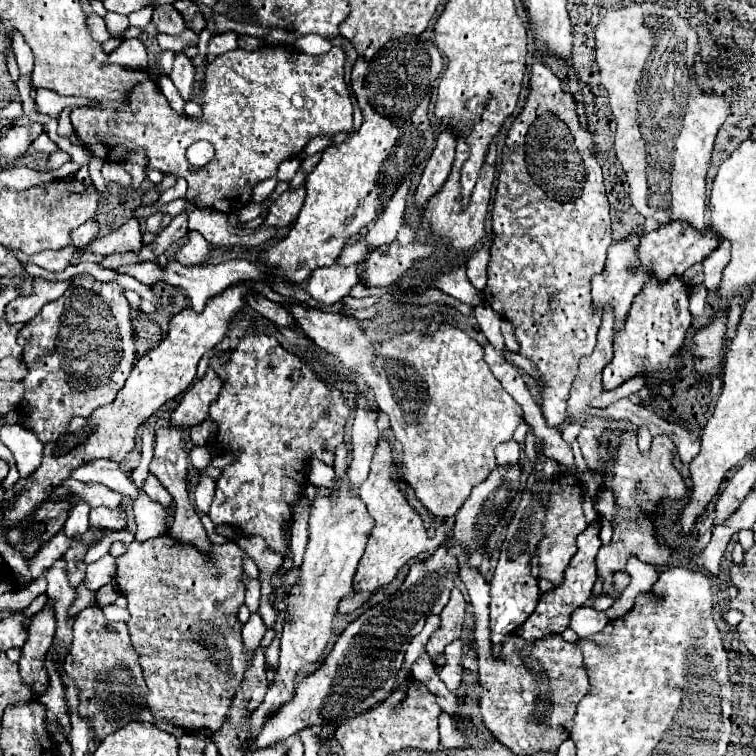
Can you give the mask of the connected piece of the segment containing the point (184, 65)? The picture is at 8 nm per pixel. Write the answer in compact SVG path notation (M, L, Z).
M175 52L175 62L173 62L173 70L169 74L169 78L173 80L173 84L177 86L179 94L189 100L191 92L193 92L193 76L195 76L195 68L191 64L191 60L185 56L185 52Z

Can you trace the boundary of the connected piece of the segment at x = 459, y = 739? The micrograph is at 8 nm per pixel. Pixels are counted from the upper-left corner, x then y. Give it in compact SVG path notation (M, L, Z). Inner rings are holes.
M444 710L441 715L438 725L441 749L466 747L466 738L463 732L455 727L452 723L454 721Z

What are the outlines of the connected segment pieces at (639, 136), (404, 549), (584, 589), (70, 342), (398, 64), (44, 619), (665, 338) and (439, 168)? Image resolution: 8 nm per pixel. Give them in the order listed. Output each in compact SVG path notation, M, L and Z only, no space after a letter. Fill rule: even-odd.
M641 2L619 10L609 10L595 28L593 36L601 84L609 92L611 112L617 120L615 154L623 166L633 208L645 218L651 214L657 224L685 220L697 230L707 228L707 170L711 164L715 136L731 108L723 96L713 90L705 90L695 78L695 58L701 50L697 32L677 12L677 8L661 2Z
M379 442L379 446L375 448L375 454L373 454L371 472L359 488L359 496L365 500L369 514L375 518L375 528L369 536L365 554L361 556L357 572L353 576L353 598L343 600L339 604L339 614L351 614L359 606L367 604L377 590L387 586L397 576L397 572L403 568L403 564L407 564L411 558L415 558L417 554L421 554L423 550L427 550L431 546L431 540L427 538L421 516L409 506L409 502L405 500L403 492L399 490L399 484L393 474L395 474L395 466L393 466L391 448L387 442Z
M599 522L591 524L585 532L581 532L577 536L577 554L573 556L569 568L565 570L565 582L561 586L557 586L555 590L547 592L541 596L541 600L537 602L535 612L527 618L527 622L517 630L517 636L533 642L533 640L541 640L541 636L549 636L549 634L561 634L567 630L571 614L583 606L593 590L593 584L597 580L597 566L595 566L595 556L601 548L601 540L599 540Z
M81 276L69 290L43 306L43 310L25 324L17 342L23 346L23 362L29 368L25 384L25 396L21 402L21 420L25 428L31 428L41 442L57 440L67 430L73 416L89 416L97 406L115 400L123 388L135 360L135 334L131 326L131 306L123 296L123 288L117 282L99 282L93 276Z
M409 36L407 46L403 46L403 38L401 38L397 46L383 48L371 60L365 60L361 56L357 58L351 72L351 84L355 98L363 110L365 122L359 128L359 132L349 136L345 142L325 148L319 164L305 180L307 196L301 214L297 218L297 224L293 224L287 238L277 242L275 246L269 246L267 252L261 254L267 266L281 268L281 272L289 278L289 282L301 284L311 276L313 270L335 264L337 256L345 246L345 240L351 234L359 234L359 230L375 218L381 202L393 196L401 180L405 180L405 176L411 174L417 168L417 164L421 164L429 154L431 144L435 142L435 128L431 126L427 112L429 112L433 84L439 78L441 70L443 70L441 52L437 50L431 38L423 40L421 36Z
M47 600L43 610L31 618L27 632L29 632L29 638L27 638L25 646L21 648L23 656L19 660L19 668L21 668L23 680L31 688L37 688L37 686L41 686L39 684L41 674L45 674L45 670L47 670L45 656L51 650L53 636L55 636L55 612L53 612L51 600Z
M649 280L643 286L643 290L635 296L623 328L615 334L615 342L613 342L615 356L603 370L603 386L605 388L617 388L627 378L631 378L635 374L641 374L645 370L649 370L647 372L649 376L653 376L655 370L673 370L675 362L677 362L677 356L679 356L679 350L683 348L685 334L687 334L689 326L691 326L691 312L689 312L685 282L683 280L667 280L665 284L657 284L657 280Z
M443 128L443 132L437 136L435 150L431 152L431 158L423 170L423 176L421 176L417 194L415 194L415 202L419 206L427 204L445 184L451 172L453 156L455 156L455 144L457 144L457 136L453 136L449 128Z

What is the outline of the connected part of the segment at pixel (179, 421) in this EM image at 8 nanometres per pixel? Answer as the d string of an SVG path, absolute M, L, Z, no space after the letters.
M207 368L207 374L197 380L191 390L185 392L181 404L171 414L171 424L181 428L201 424L209 416L209 406L217 398L221 384L223 380L217 376L217 372L213 372L213 368Z

